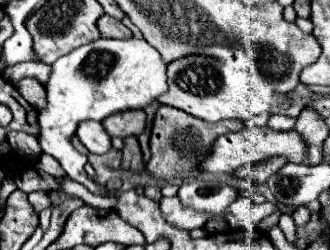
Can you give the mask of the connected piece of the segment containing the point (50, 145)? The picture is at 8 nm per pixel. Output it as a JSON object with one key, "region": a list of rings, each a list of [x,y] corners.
{"region":[[[100,38],[92,44],[84,44],[52,64],[52,72],[46,84],[48,106],[40,112],[40,146],[44,154],[54,156],[66,174],[78,182],[94,188],[92,180],[82,172],[87,156],[76,152],[70,144],[70,136],[76,132],[82,120],[102,122],[106,116],[124,110],[142,110],[168,90],[166,64],[156,48],[146,40],[110,40]]]}

